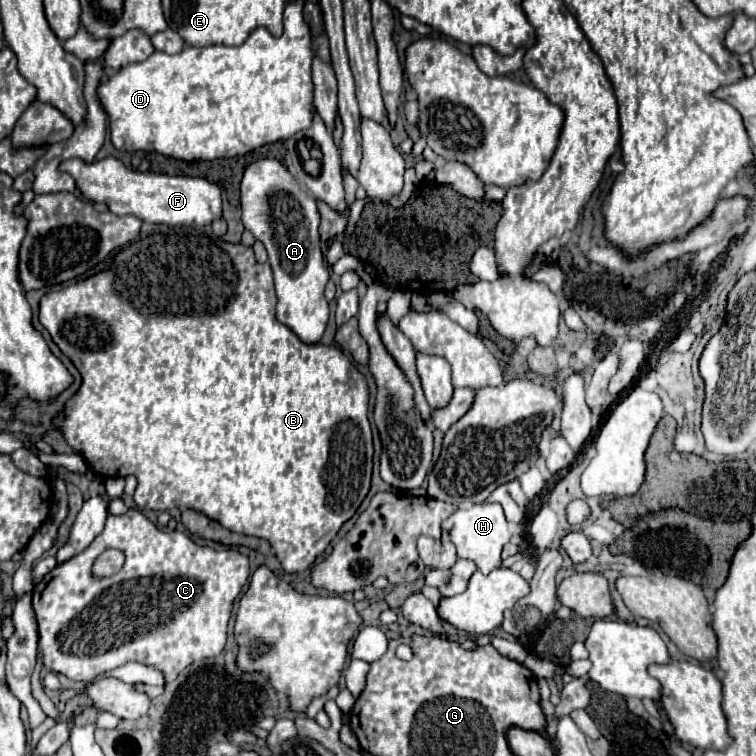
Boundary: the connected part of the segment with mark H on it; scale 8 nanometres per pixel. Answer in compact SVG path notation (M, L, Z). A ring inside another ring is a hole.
M474 504L466 510L456 510L442 524L442 540L454 542L458 548L458 558L476 562L482 574L490 574L494 568L502 566L502 548L510 542L510 530L502 506L498 504Z

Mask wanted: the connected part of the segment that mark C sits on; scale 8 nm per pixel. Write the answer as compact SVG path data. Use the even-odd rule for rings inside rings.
M128 510L122 516L108 516L104 530L94 538L94 542L80 554L76 554L74 558L58 564L54 570L50 570L42 582L38 582L34 586L34 598L32 598L32 606L36 612L36 620L38 620L38 646L42 650L44 656L44 666L50 668L56 674L64 674L70 680L76 682L92 682L98 674L104 674L108 670L114 670L118 666L124 666L126 662L142 662L146 666L154 666L158 670L164 672L166 682L172 682L186 666L190 666L196 660L202 658L214 658L224 650L226 644L226 630L228 630L228 620L232 616L232 602L236 600L236 596L240 594L242 586L248 582L250 576L250 562L244 554L240 554L238 550L212 550L208 546L198 546L194 544L186 534L182 532L162 532L156 528L156 524L152 524L140 510ZM106 548L118 548L126 554L126 562L122 566L120 572L116 572L114 576L108 578L98 578L92 576L92 562L98 558L98 554L102 554Z

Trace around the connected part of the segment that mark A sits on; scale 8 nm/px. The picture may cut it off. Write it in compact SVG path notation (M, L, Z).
M264 158L252 162L244 170L240 182L240 206L244 228L250 230L268 252L278 296L278 322L286 324L302 342L316 344L322 338L328 322L324 286L330 278L320 250L320 212L316 200L298 186L296 178L280 160Z

